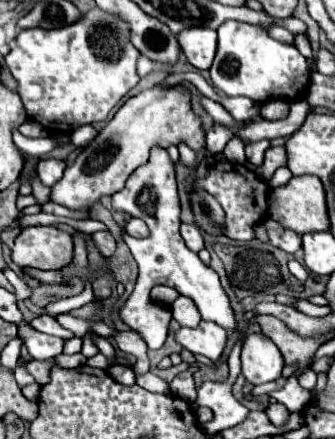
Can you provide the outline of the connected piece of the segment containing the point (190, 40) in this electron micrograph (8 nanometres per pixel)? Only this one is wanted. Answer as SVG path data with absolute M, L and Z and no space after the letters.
M192 26L178 34L178 44L188 62L198 70L208 70L216 50L216 30Z

